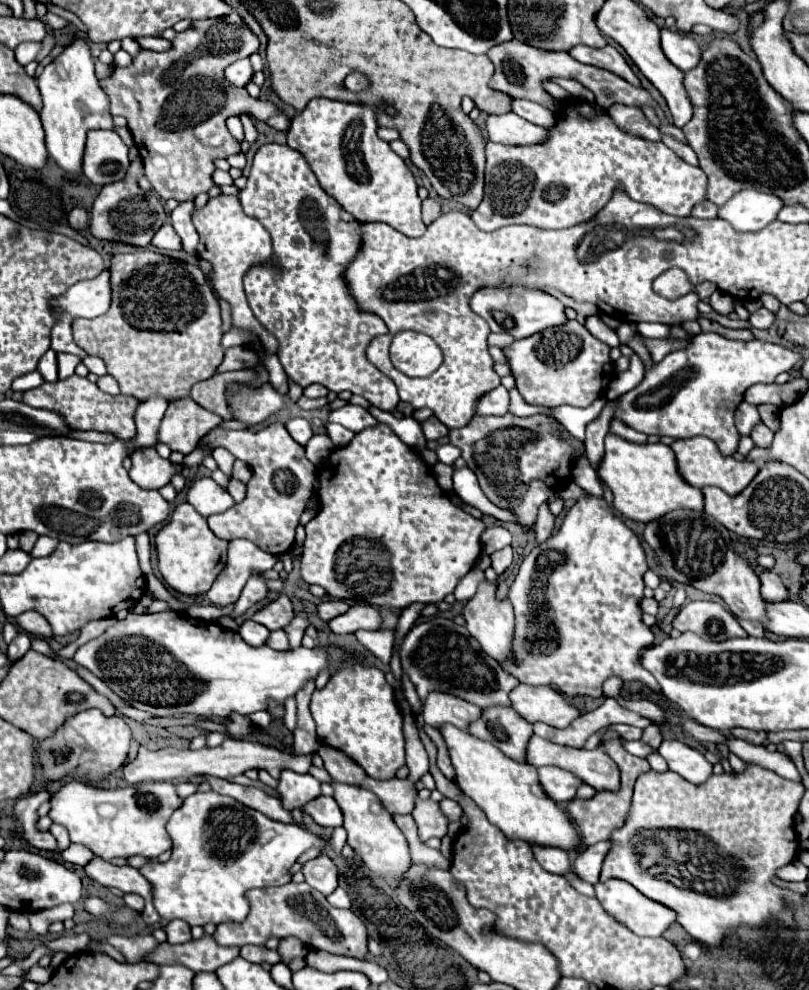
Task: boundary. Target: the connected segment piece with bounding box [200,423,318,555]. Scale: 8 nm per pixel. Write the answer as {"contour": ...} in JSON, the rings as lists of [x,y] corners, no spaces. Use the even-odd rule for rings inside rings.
{"contour":[[[270,423],[260,431],[212,431],[200,445],[226,447],[234,457],[248,463],[252,469],[252,479],[248,481],[248,491],[242,503],[234,505],[230,511],[208,517],[208,525],[216,537],[232,541],[236,537],[250,539],[260,549],[282,555],[294,545],[294,533],[298,519],[304,513],[304,505],[316,495],[318,481],[316,469],[306,459],[304,447],[296,443],[282,423]]]}

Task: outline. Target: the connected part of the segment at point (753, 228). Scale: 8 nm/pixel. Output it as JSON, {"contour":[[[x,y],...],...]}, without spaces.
{"contour":[[[746,189],[724,203],[718,215],[726,219],[736,233],[756,233],[770,225],[782,207],[784,201],[780,197]]]}

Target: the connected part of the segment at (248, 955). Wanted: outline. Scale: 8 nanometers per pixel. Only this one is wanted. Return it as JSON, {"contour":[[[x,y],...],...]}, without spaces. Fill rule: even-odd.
{"contour":[[[244,945],[240,949],[240,957],[248,959],[248,961],[254,961],[254,963],[264,963],[266,961],[270,965],[274,965],[274,963],[280,961],[278,951],[270,951],[266,947],[258,947],[258,945]]]}

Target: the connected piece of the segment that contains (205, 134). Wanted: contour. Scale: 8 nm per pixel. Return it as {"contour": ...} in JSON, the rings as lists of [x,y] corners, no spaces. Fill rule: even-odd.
{"contour":[[[230,13],[230,15],[218,17],[218,19],[194,21],[188,31],[182,31],[176,35],[170,51],[156,53],[156,51],[144,49],[134,57],[132,67],[126,67],[126,69],[116,67],[108,79],[100,81],[100,87],[110,97],[110,113],[122,115],[128,119],[128,129],[132,131],[136,147],[138,147],[140,157],[144,161],[146,179],[152,183],[154,191],[162,199],[192,201],[196,195],[206,193],[214,185],[212,161],[218,157],[230,157],[234,153],[240,153],[240,143],[226,129],[226,123],[224,123],[226,117],[238,115],[240,111],[246,111],[248,115],[264,121],[266,125],[270,125],[274,129],[280,129],[280,131],[288,129],[290,119],[280,109],[276,109],[272,103],[252,99],[246,93],[246,89],[230,87],[224,81],[224,75],[222,75],[224,67],[236,59],[242,59],[242,57],[256,53],[258,47],[260,47],[260,41],[242,23],[238,13]],[[128,95],[134,97],[134,101],[130,101],[130,103],[134,103],[134,107],[124,109],[124,97],[128,97]]]}

